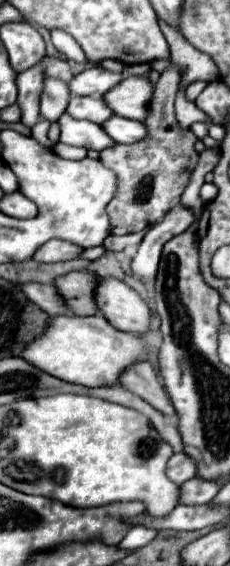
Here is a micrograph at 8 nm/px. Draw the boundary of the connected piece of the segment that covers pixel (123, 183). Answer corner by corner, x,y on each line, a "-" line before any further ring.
170,64
170,68
154,86
148,116
144,120
144,126
148,130
146,138
134,144
114,144
100,152
100,162
118,178
116,194
106,206
112,234
122,236
140,232
146,226
160,222
162,214
168,214
172,208
180,206
180,196
188,184
190,172
198,162
198,152
194,150
194,142
198,138
190,130
182,132
174,118
174,96
178,90
178,82
180,72

